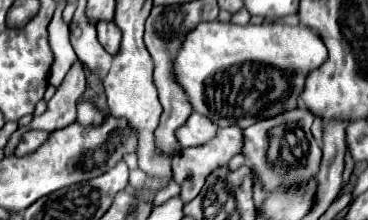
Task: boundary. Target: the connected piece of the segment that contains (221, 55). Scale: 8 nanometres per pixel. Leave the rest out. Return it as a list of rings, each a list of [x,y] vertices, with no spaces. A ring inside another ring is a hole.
[[[201,22],[189,36],[185,36],[183,48],[175,60],[175,76],[179,84],[193,100],[195,112],[211,118],[219,128],[239,126],[245,130],[247,126],[279,116],[283,112],[295,110],[301,92],[305,90],[307,74],[319,68],[327,60],[327,48],[319,34],[303,24],[247,24],[237,26],[231,22]]]

